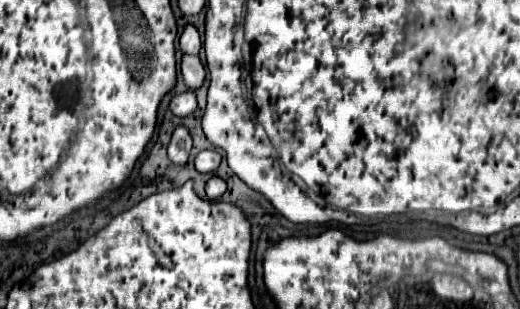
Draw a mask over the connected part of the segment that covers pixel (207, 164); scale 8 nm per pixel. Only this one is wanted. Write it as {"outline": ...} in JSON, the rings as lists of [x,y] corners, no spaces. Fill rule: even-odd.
{"outline":[[[203,150],[195,158],[195,168],[197,168],[197,172],[213,174],[217,170],[219,162],[221,162],[221,156],[215,150]]]}

